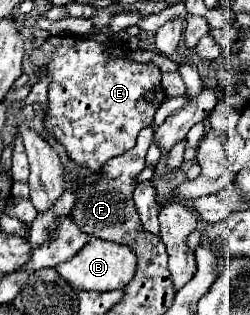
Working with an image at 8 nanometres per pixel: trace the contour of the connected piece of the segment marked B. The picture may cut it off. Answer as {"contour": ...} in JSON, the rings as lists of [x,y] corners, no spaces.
{"contour":[[[90,238],[88,244],[78,250],[74,258],[64,262],[62,266],[56,266],[58,274],[70,284],[70,286],[82,286],[84,290],[122,290],[136,274],[136,254],[124,246],[124,244],[114,244],[98,238]]]}

